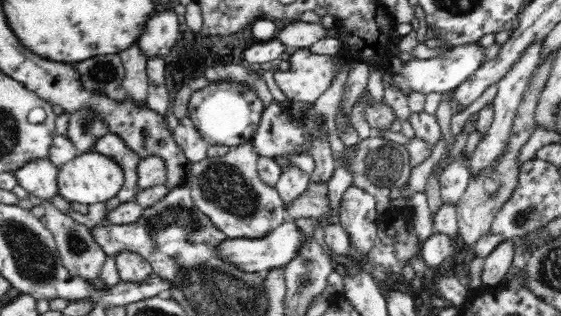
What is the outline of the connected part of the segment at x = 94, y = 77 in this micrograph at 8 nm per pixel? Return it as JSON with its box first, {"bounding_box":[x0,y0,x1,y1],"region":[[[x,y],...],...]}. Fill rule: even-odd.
{"bounding_box":[75,54,127,103],"region":[[[118,54],[92,56],[75,63],[83,88],[122,103],[127,99],[123,89],[123,61]]]}

